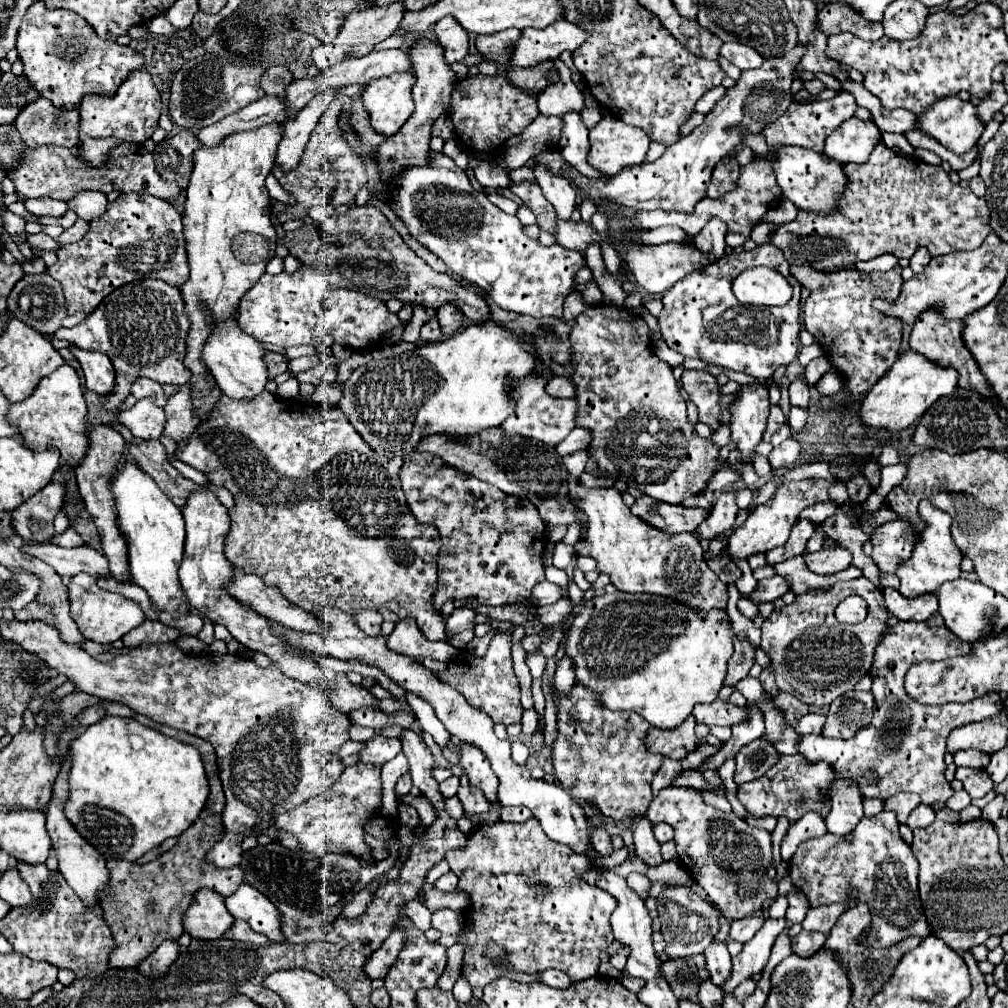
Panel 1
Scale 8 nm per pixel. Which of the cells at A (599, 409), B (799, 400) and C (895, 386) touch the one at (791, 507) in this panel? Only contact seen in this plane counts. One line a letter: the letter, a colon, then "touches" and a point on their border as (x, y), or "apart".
A: apart
B: apart
C: apart

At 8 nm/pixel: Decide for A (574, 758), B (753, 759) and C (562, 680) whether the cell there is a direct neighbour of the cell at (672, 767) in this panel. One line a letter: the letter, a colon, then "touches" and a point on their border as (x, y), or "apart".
A: touches (654, 775)
B: apart
C: apart

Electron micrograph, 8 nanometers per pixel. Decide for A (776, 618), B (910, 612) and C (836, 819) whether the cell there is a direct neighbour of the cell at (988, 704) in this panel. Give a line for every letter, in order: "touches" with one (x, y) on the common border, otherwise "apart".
A: touches (875, 648)
B: touches (913, 622)
C: touches (853, 783)

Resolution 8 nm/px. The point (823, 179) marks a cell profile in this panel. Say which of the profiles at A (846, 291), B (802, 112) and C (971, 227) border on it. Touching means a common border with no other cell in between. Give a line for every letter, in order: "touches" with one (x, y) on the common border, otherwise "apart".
A: apart
B: touches (798, 145)
C: touches (835, 202)

